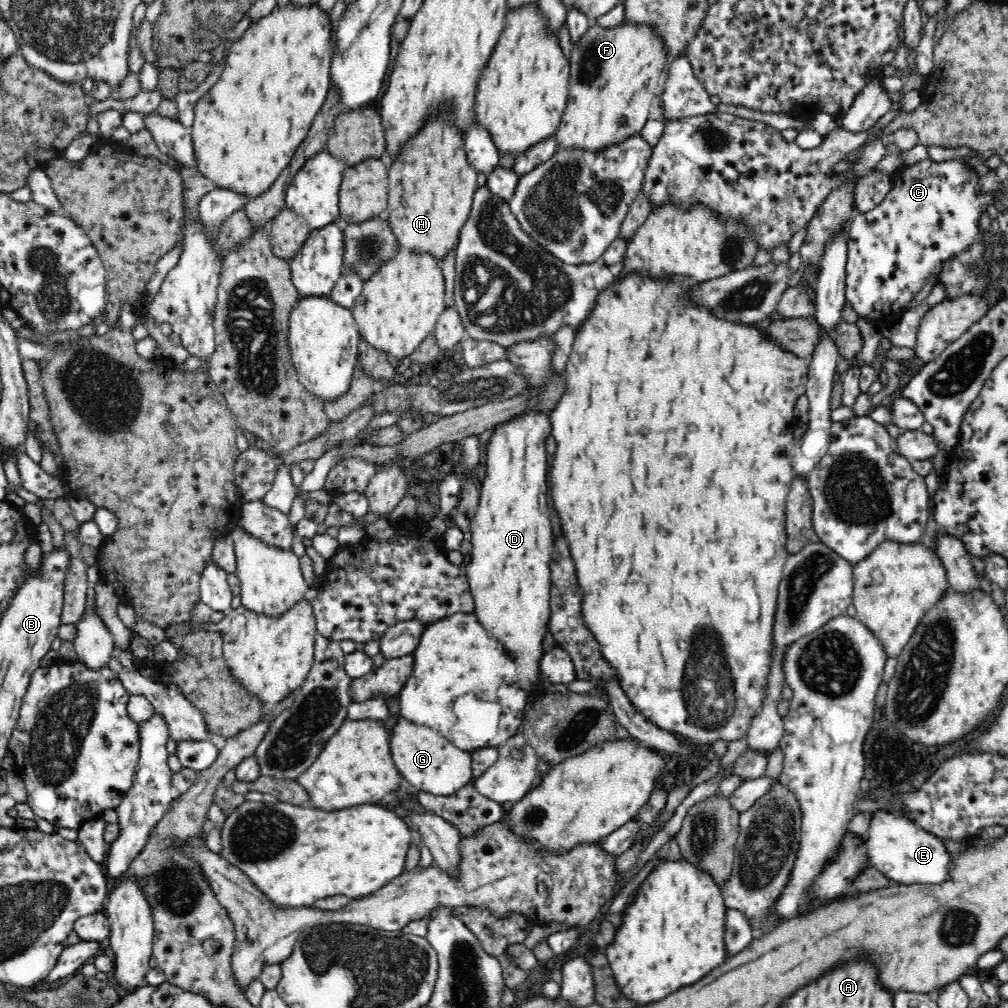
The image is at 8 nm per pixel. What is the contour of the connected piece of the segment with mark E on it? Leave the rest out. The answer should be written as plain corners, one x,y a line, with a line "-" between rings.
877,806
865,840
871,866
898,884
942,884
950,878
948,866
953,859
943,839
926,832
899,813

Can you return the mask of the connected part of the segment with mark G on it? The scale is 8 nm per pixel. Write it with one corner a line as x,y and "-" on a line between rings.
400,718
392,728
390,752
400,774
420,791
430,792
436,796
449,796
460,788
471,784
473,768
469,752
452,746
444,736
430,728
418,728
408,720

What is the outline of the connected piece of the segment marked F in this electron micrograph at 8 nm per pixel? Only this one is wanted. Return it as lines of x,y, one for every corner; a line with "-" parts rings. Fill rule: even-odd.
624,19
611,27
602,27
591,21
586,32
578,40
572,40
569,54
568,104
555,132
559,148
602,150
610,144
622,142
628,136
641,132
648,120
650,104
656,98
656,94
660,94
660,88
665,82
668,64
667,47
655,31
655,24
640,24

